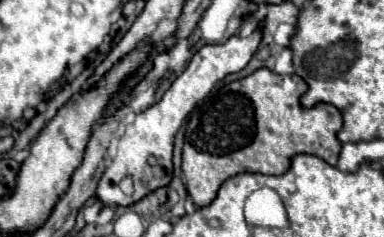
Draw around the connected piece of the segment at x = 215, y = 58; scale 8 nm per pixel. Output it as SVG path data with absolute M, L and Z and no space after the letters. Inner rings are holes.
M260 27L254 29L250 37L234 35L224 45L204 45L200 51L194 53L184 73L176 77L176 81L170 85L170 89L164 93L164 97L158 103L138 113L134 121L133 111L126 115L110 142L108 153L104 158L106 171L96 191L96 197L104 207L130 207L132 203L144 199L148 193L170 183L174 171L172 147L174 147L176 131L189 117L192 109L208 97L218 81L222 81L230 73L242 71L248 65L258 45L260 45ZM150 155L156 157L154 165L148 165ZM124 177L132 177L134 193L130 197L120 191L120 181Z

